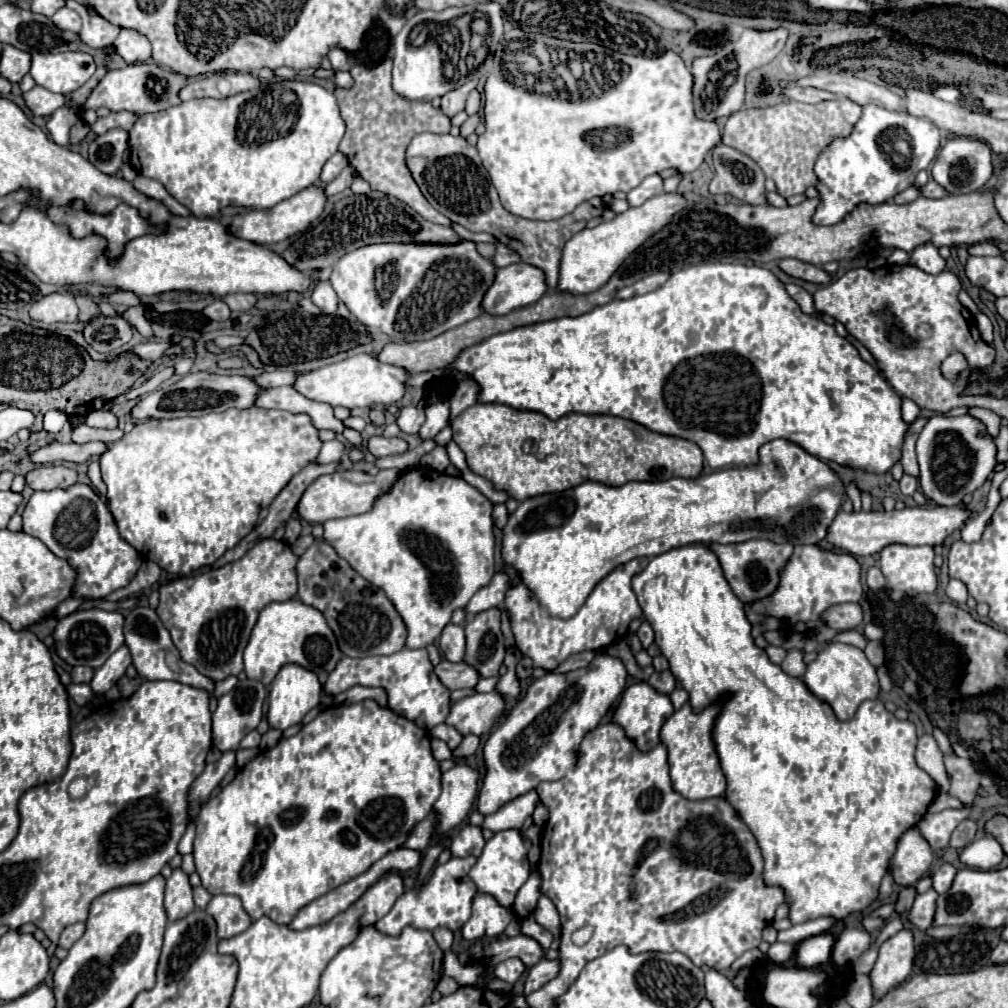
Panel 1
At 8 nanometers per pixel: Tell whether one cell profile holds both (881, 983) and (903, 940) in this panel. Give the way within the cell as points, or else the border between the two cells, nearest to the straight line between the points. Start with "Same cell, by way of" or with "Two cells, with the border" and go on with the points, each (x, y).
Same cell, by way of (885, 981), (893, 955)

